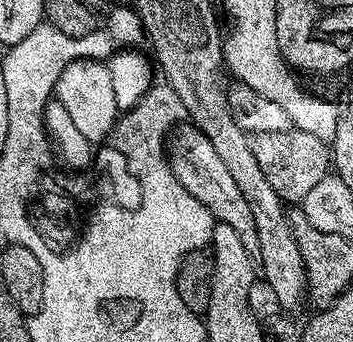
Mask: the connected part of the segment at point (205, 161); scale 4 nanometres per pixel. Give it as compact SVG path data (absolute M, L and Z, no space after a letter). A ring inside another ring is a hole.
M181 124L168 135L167 161L175 180L179 180L179 184L183 184L183 188L187 188L187 192L191 192L191 196L195 196L195 200L199 200L199 204L203 204L203 208L207 208L217 222L231 224L231 228L235 228L239 240L243 240L243 248L247 248L250 256L259 255L259 236L255 232L251 207L247 200L243 200L243 192L239 192L227 164L223 164L211 140L203 136L198 126Z

